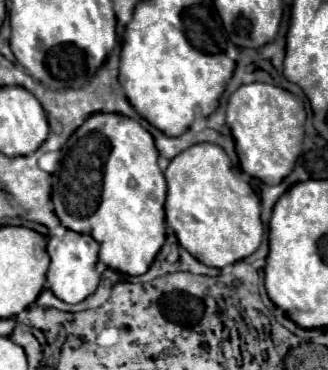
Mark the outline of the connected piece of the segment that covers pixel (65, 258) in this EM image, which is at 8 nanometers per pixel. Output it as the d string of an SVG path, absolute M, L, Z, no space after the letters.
M66 231L64 237L50 237L48 239L48 253L50 253L50 267L46 273L46 281L48 281L48 289L60 301L80 303L96 291L106 265L100 263L98 243L90 235Z

